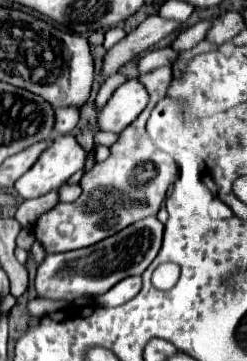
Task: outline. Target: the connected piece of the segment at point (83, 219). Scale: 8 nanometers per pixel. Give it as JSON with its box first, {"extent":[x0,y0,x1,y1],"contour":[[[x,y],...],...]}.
{"extent":[33,67,177,253],"contour":[[[161,67],[139,79],[151,95],[145,111],[139,115],[139,119],[135,119],[131,127],[121,133],[121,139],[111,145],[109,159],[105,159],[103,163],[95,163],[95,167],[83,175],[79,183],[83,189],[81,197],[73,203],[57,203],[57,207],[37,219],[33,231],[47,253],[63,253],[95,245],[135,221],[157,215],[169,185],[177,179],[177,163],[171,161],[171,155],[159,151],[145,131],[149,113],[161,99],[167,97],[167,87],[171,85],[171,71]]]}

